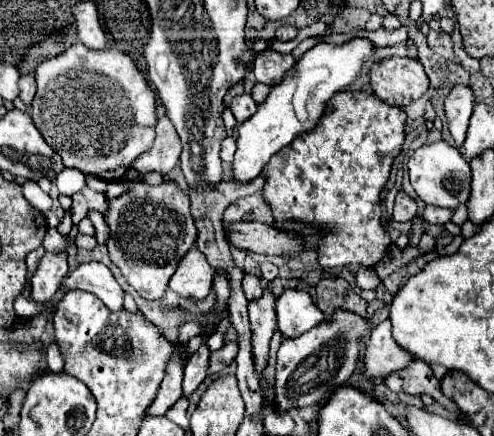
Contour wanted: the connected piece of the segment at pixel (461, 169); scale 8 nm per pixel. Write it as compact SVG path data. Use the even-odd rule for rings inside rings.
M444 140L420 146L408 160L408 170L412 176L412 188L424 204L442 206L442 208L458 208L466 204L470 198L470 166L468 160L458 152L458 148L446 144Z

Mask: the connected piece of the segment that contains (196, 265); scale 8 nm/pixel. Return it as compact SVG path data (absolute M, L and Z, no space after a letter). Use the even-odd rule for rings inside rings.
M192 248L180 260L174 276L170 278L170 288L184 298L202 300L212 290L212 278L214 270L206 262L206 256L198 248Z

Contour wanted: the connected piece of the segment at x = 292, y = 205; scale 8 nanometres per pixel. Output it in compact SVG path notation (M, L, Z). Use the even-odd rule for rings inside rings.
M340 92L326 106L324 118L320 118L316 130L300 134L294 138L280 154L272 156L272 162L262 170L266 184L262 188L262 198L270 206L274 218L282 220L302 220L318 224L326 230L320 242L318 262L324 268L338 268L350 264L374 266L386 256L390 238L380 224L380 190L388 182L394 158L402 150L404 142L404 122L406 114L400 108L392 108L380 102L368 92Z

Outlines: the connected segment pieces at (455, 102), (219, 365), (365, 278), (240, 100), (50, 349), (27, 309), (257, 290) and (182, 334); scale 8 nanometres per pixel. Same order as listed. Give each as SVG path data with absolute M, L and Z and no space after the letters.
M456 84L444 100L450 134L458 146L462 146L466 138L466 128L468 128L472 108L474 108L474 92L470 90L470 86L464 84Z
M224 342L224 346L216 352L210 354L210 368L208 368L208 374L216 374L220 372L222 368L226 368L238 354L238 344L236 342Z
M360 268L355 274L356 285L362 290L376 289L381 280L374 269Z
M240 94L240 96L232 98L230 110L232 110L232 114L234 114L234 118L238 122L244 122L244 120L248 120L256 112L256 102L252 100L250 94Z
M56 344L46 346L46 364L48 364L50 372L62 372L64 364L62 364L62 356L60 356L60 350Z
M18 296L16 298L16 302L14 302L14 311L18 316L32 316L32 314L36 314L36 304L34 304L34 300L30 300L30 298L22 298L22 296Z
M246 274L244 280L242 280L242 288L244 288L244 294L248 300L256 300L262 296L262 280L254 274Z
M184 322L180 328L178 328L178 342L186 344L192 336L200 336L200 330L198 330L198 324L192 324L192 322Z

